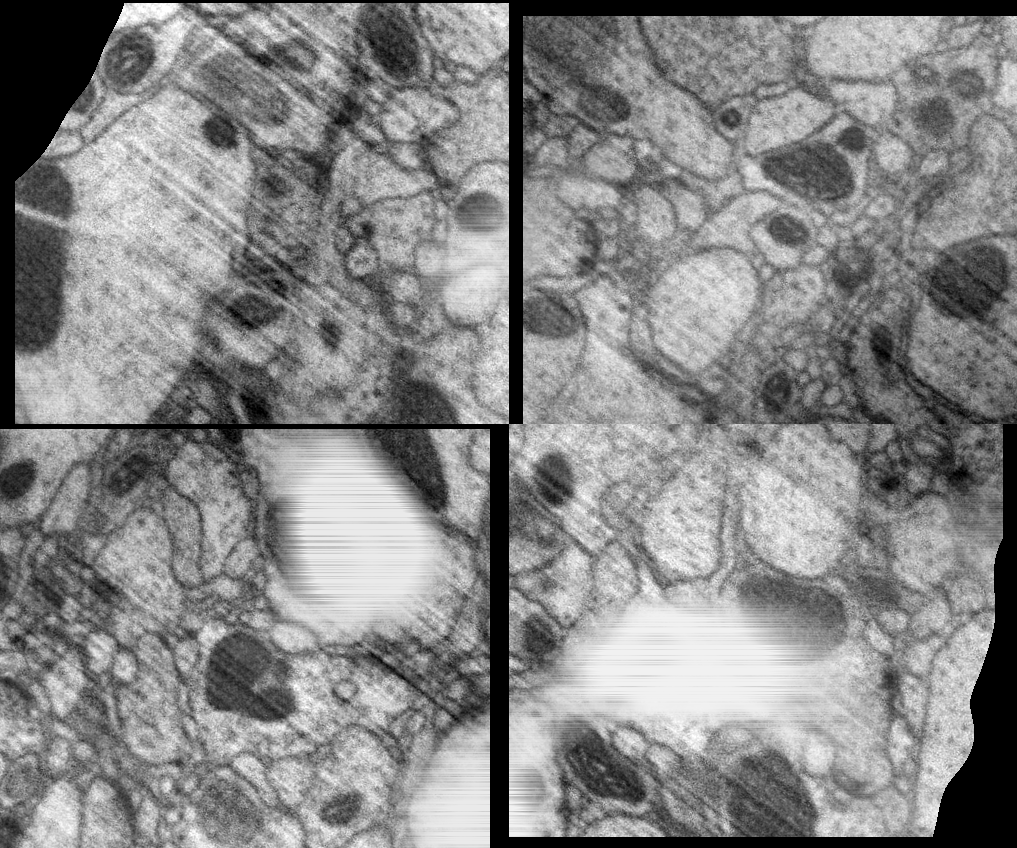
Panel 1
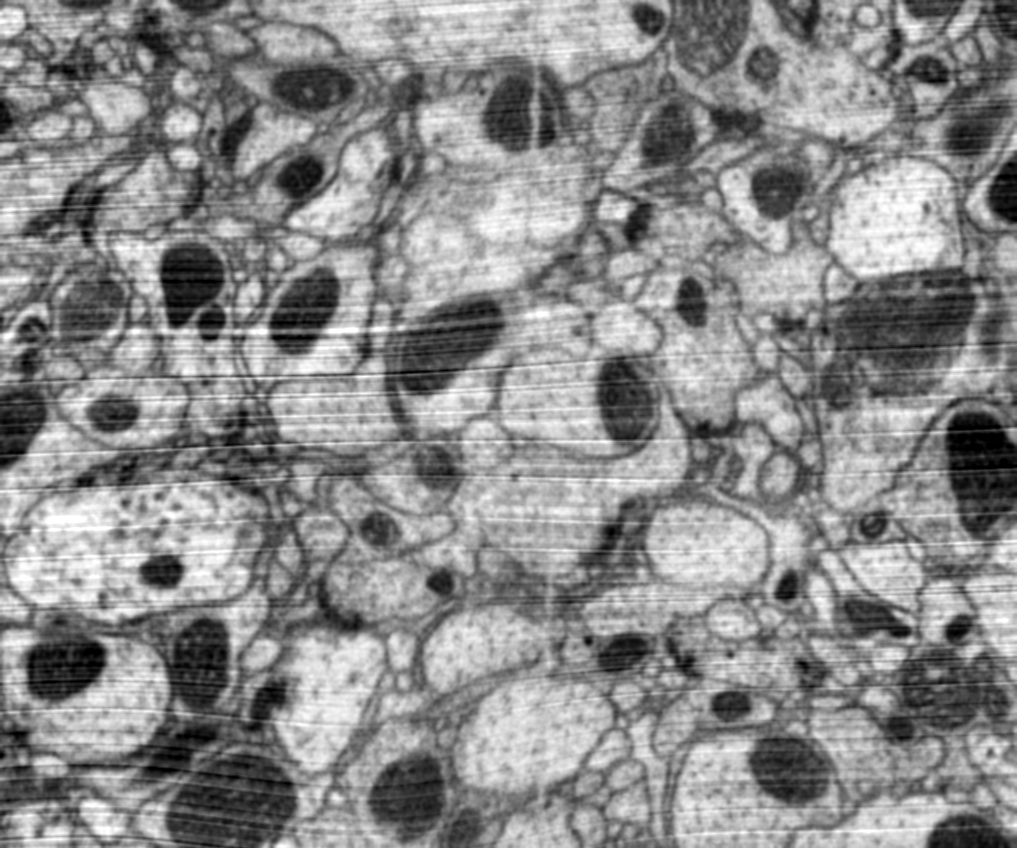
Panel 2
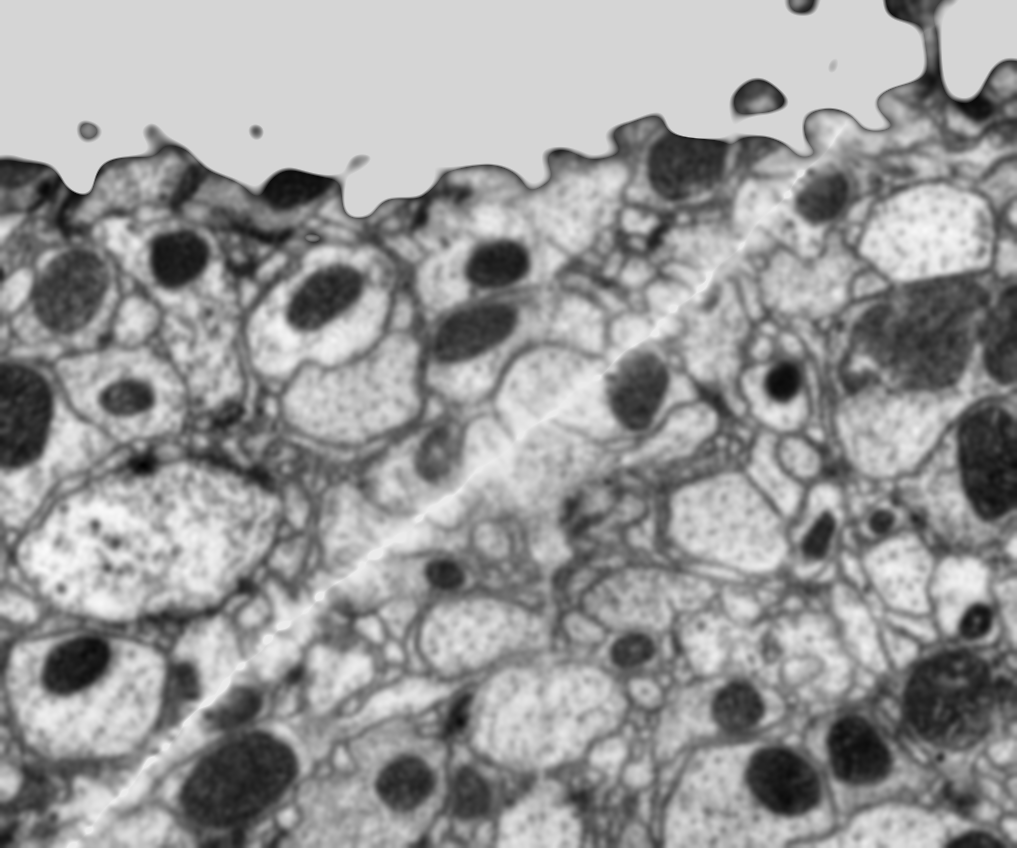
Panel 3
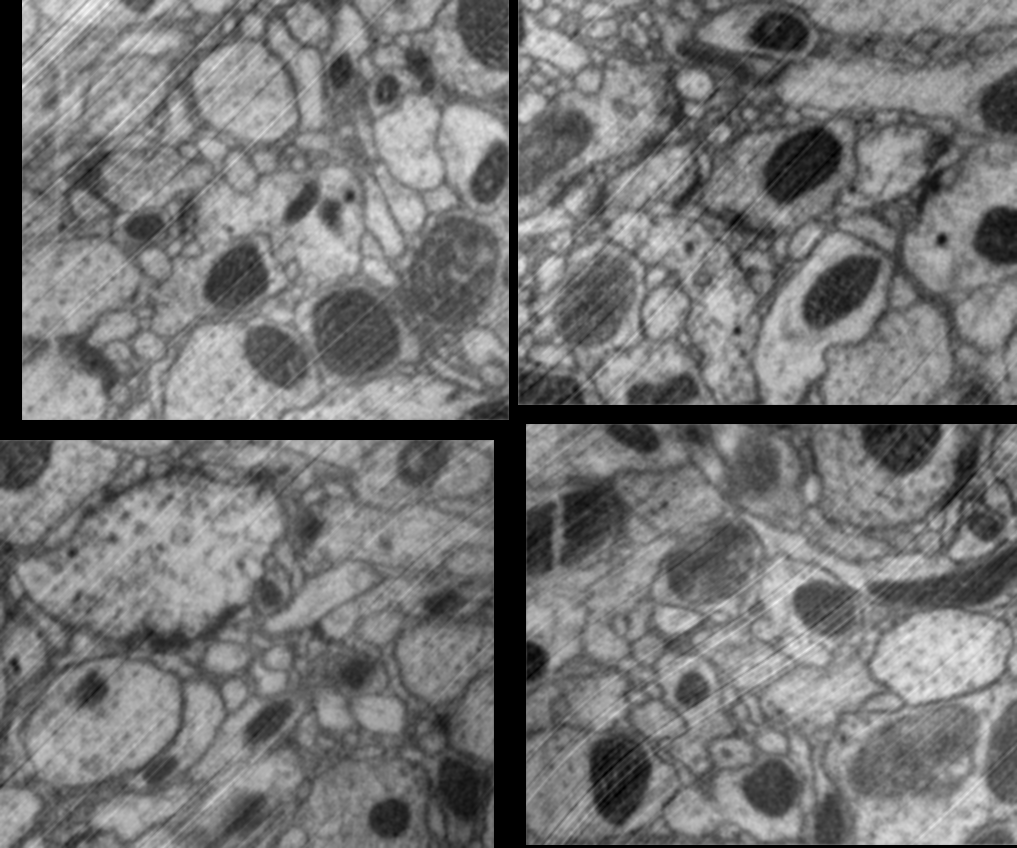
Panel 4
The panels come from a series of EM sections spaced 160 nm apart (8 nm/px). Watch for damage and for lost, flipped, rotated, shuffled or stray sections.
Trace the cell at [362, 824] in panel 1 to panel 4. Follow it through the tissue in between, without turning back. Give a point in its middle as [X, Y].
[657, 389]

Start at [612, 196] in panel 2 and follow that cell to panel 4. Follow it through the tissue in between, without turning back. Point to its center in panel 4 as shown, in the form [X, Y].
[676, 622]

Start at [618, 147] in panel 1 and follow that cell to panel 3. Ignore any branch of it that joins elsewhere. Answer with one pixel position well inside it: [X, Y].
[779, 394]

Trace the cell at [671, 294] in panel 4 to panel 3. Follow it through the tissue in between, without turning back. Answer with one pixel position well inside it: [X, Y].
[136, 318]

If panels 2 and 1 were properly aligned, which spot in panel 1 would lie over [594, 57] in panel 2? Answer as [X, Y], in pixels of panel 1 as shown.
[221, 211]

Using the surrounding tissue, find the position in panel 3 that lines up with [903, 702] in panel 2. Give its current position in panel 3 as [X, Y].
[910, 716]

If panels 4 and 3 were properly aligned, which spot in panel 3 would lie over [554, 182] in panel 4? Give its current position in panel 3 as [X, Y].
[42, 182]

